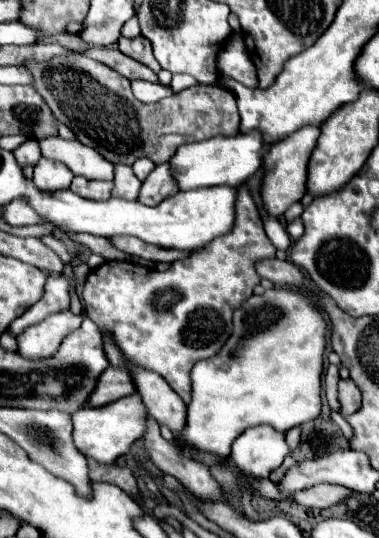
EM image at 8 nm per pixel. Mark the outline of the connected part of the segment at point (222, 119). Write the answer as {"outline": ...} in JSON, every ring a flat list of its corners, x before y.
{"outline":[[78,52,54,56,46,62,32,60,24,68,32,74,34,88,44,96,54,118,112,164,132,166,142,156,154,164,164,164,180,144,210,140,212,136,234,136,238,132,236,98,228,88,198,84,156,104,142,104,132,96,128,78]]}

